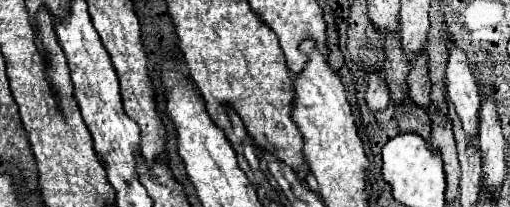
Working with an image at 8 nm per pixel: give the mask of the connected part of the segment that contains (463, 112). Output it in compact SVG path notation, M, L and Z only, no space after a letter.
M449 45L447 63L447 95L455 105L455 111L463 123L463 131L471 139L471 145L479 145L479 107L481 97L471 75L465 53L457 45Z

